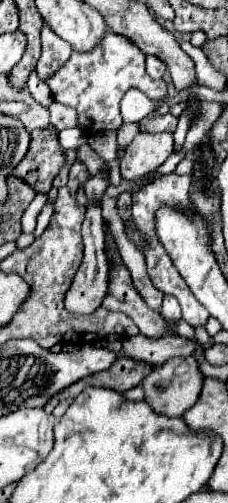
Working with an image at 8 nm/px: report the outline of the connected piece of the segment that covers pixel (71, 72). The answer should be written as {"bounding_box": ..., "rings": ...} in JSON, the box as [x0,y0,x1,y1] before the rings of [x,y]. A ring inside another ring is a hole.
{"bounding_box":[46,30,166,134],"rings":[[[106,30],[102,44],[98,44],[90,52],[72,52],[72,56],[60,66],[58,72],[46,78],[46,84],[52,90],[56,102],[72,106],[78,112],[80,128],[86,134],[96,134],[108,128],[120,128],[120,98],[130,88],[138,88],[154,100],[166,96],[166,82],[146,76],[144,60],[146,54],[142,54],[138,46],[130,44],[126,36],[118,36]]]}

